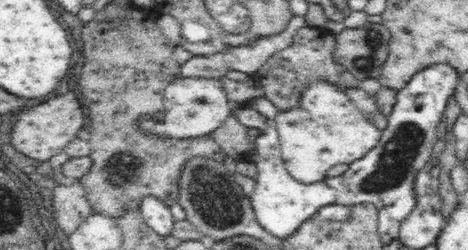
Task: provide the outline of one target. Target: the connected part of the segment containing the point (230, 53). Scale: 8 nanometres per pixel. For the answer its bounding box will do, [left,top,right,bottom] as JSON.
[180,16,306,79]

